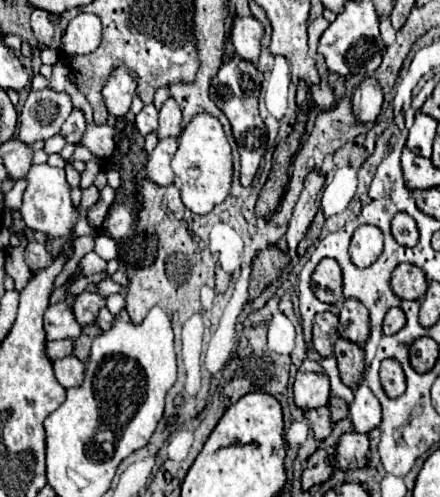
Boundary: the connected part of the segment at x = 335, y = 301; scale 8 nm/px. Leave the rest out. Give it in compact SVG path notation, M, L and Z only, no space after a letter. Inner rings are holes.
M322 259L312 275L312 291L314 295L330 305L340 305L344 301L342 295L342 273L340 273L340 265L336 265L336 261L332 259Z

